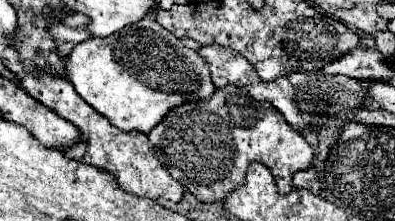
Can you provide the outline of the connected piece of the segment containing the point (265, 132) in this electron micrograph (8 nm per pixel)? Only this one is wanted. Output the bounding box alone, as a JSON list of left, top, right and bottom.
[148,86,314,202]

